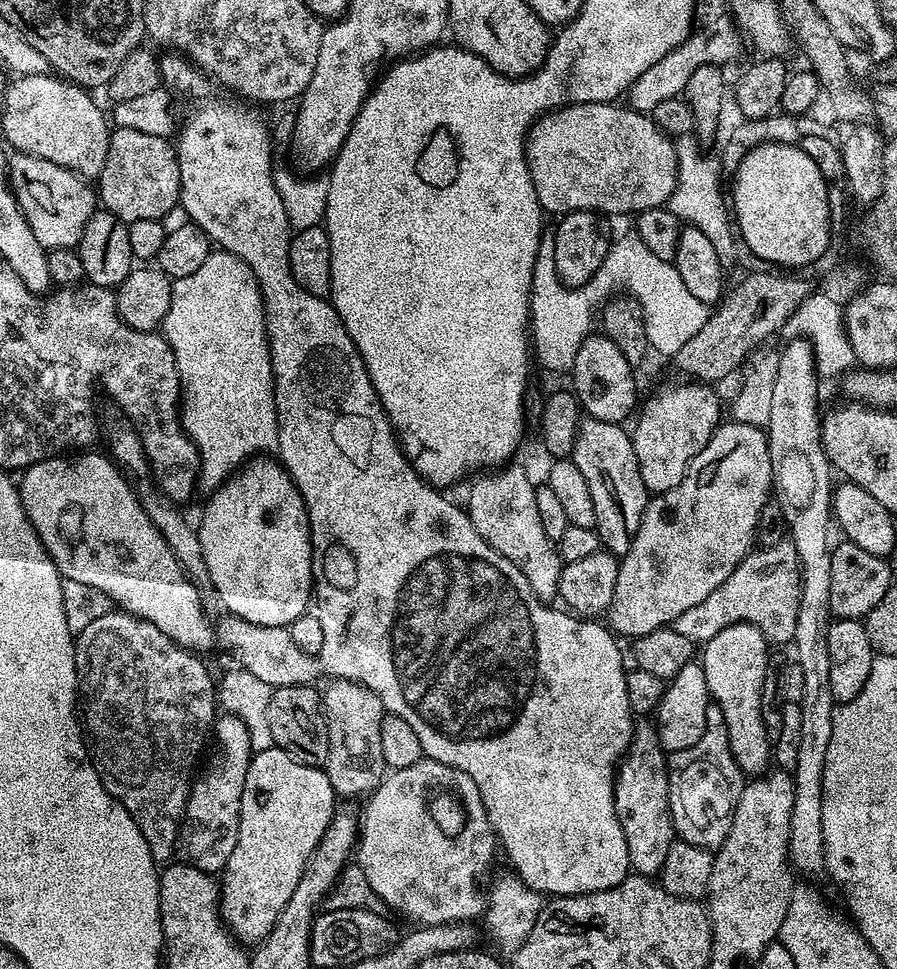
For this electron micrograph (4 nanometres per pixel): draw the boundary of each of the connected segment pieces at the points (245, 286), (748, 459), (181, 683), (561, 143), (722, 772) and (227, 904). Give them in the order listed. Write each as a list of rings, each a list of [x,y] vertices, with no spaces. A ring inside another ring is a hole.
[[[213,250],[206,262],[190,278],[172,281],[172,297],[170,310],[166,310],[166,318],[162,325],[162,335],[176,359],[176,369],[180,375],[180,395],[182,407],[180,410],[180,427],[184,433],[196,443],[200,455],[200,474],[198,484],[201,489],[215,490],[233,475],[249,458],[264,454],[267,448],[276,448],[276,399],[274,398],[274,382],[272,381],[272,359],[268,349],[268,331],[264,325],[264,300],[259,291],[254,290],[254,277],[248,267],[234,254],[223,250]]]
[[[735,422],[721,423],[716,433],[690,462],[682,482],[670,490],[653,495],[644,507],[642,522],[630,550],[620,560],[618,582],[606,613],[607,623],[617,637],[635,638],[671,626],[678,614],[698,606],[706,594],[714,594],[730,574],[753,551],[761,527],[761,516],[769,503],[772,486],[770,450],[765,429]]]
[[[113,610],[102,618],[94,618],[94,622],[90,622],[85,628],[80,629],[74,643],[76,645],[78,719],[82,725],[88,756],[96,768],[98,778],[102,778],[102,786],[106,786],[106,790],[111,796],[118,802],[122,802],[122,806],[126,806],[130,818],[134,818],[134,822],[138,822],[138,830],[142,830],[142,838],[146,838],[152,851],[152,857],[157,862],[171,861],[173,859],[172,847],[174,849],[177,847],[180,826],[188,805],[188,794],[192,791],[194,783],[192,767],[195,766],[196,759],[199,758],[200,751],[204,748],[204,743],[207,740],[209,743],[210,733],[213,731],[214,721],[218,716],[217,685],[214,683],[214,678],[212,682],[212,676],[208,673],[207,666],[200,661],[203,659],[197,653],[178,646],[170,638],[166,638],[166,634],[162,634],[162,630],[158,630],[158,626],[154,626],[137,616],[131,616],[129,612]]]
[[[593,102],[591,104],[566,104],[563,108],[557,108],[554,112],[545,112],[537,119],[536,123],[528,129],[528,138],[524,146],[524,154],[528,157],[528,169],[534,182],[534,194],[538,198],[541,209],[545,213],[556,212],[599,212],[605,217],[628,216],[639,214],[651,208],[662,208],[667,205],[670,194],[674,194],[674,186],[678,178],[678,162],[676,161],[676,145],[673,137],[667,136],[662,129],[655,124],[651,115],[637,112],[631,106],[619,108],[616,102]]]
[[[714,703],[708,705],[707,724],[705,732],[698,742],[689,749],[678,750],[667,757],[668,761],[668,801],[672,815],[672,830],[679,839],[685,840],[699,848],[711,849],[719,846],[730,834],[732,815],[736,809],[738,798],[742,794],[746,777],[730,754],[730,742],[726,734],[726,726],[722,718],[722,710]]]
[[[275,746],[253,755],[246,770],[246,786],[242,790],[238,842],[234,842],[234,854],[230,854],[226,862],[220,884],[222,919],[241,944],[255,946],[270,934],[274,922],[278,922],[278,914],[282,914],[286,902],[290,902],[290,894],[294,894],[298,878],[302,878],[305,859],[318,846],[332,821],[337,811],[336,803],[336,791],[330,786],[330,778],[324,768],[294,762],[290,754]],[[256,856],[284,856],[284,864],[280,864],[280,860],[276,860],[276,868],[272,868],[272,864],[252,864]]]

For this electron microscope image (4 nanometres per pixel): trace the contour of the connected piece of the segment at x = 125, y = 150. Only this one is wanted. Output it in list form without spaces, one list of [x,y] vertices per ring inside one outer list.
[[[116,128],[109,135],[106,166],[102,166],[102,174],[98,177],[98,200],[103,211],[114,214],[127,225],[142,218],[162,220],[163,216],[180,202],[180,171],[175,147],[163,136],[142,134],[142,130]]]

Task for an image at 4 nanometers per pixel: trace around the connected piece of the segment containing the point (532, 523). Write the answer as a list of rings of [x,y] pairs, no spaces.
[[[500,466],[477,475],[471,481],[466,511],[474,530],[482,534],[501,560],[507,560],[517,569],[520,580],[530,582],[530,590],[534,590],[538,599],[552,602],[560,590],[560,554],[554,541],[546,538],[546,530],[542,530],[542,518],[538,518],[537,485],[532,484],[522,469],[512,467]]]

